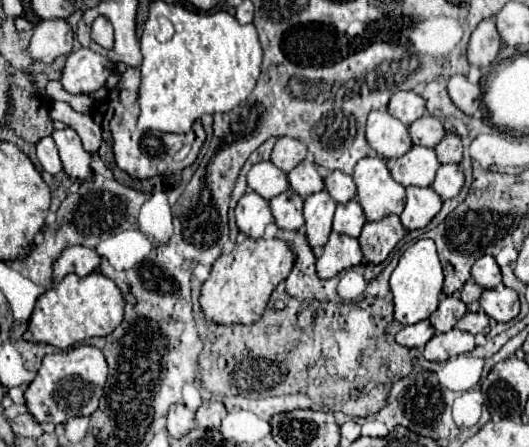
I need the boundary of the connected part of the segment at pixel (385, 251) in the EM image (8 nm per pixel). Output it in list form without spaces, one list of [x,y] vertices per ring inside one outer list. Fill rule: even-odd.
[[[387,215],[377,223],[365,223],[359,235],[359,245],[365,263],[381,263],[393,251],[393,247],[405,237],[405,229],[399,215]]]

